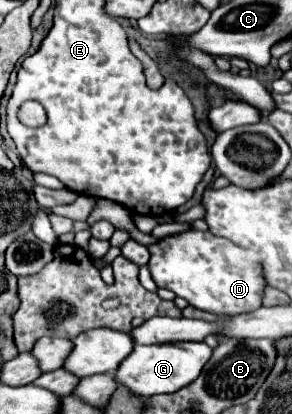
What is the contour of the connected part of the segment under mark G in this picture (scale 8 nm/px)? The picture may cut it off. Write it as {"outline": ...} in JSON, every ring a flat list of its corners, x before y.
{"outline":[[164,343,164,345,136,345,128,359,116,371,116,381,126,385,132,393,142,397,152,397,158,393,174,393,190,385,202,371,202,367,212,357,212,349,200,343]]}

